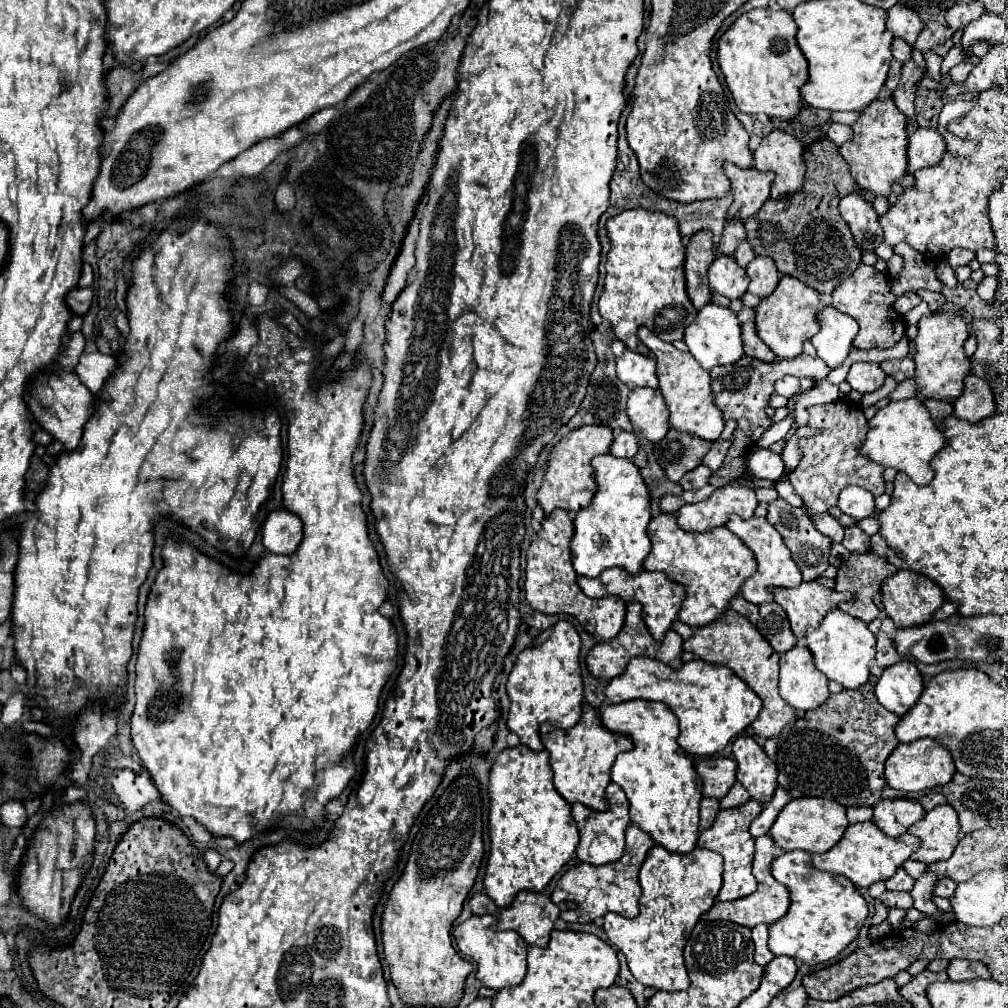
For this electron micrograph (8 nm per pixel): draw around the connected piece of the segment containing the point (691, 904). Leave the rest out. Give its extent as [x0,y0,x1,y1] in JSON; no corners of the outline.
[604,846,722,992]

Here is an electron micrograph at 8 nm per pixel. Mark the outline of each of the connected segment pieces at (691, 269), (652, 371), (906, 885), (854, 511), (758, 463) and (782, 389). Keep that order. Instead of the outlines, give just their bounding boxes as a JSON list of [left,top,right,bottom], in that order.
[[684,230,714,308],[616,350,658,388],[886,868,914,892],[838,486,874,522],[748,446,784,482],[774,376,800,398]]

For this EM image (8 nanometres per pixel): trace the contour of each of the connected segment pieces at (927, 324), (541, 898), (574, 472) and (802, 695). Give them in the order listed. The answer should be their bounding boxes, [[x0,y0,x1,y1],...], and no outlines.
[[914,312,970,400],[496,892,558,948],[538,426,612,514],[780,644,830,712]]

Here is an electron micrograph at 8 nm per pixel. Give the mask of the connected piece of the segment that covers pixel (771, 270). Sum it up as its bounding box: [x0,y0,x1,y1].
[746,256,780,298]

